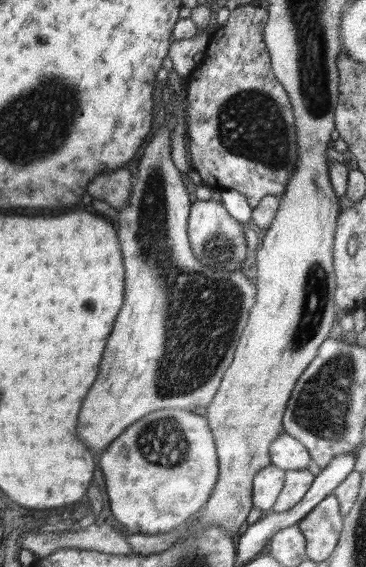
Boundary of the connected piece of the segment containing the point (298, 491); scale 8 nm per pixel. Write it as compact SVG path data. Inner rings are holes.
M307 468L303 470L286 470L284 485L279 493L272 512L285 512L293 508L312 485L314 474Z

